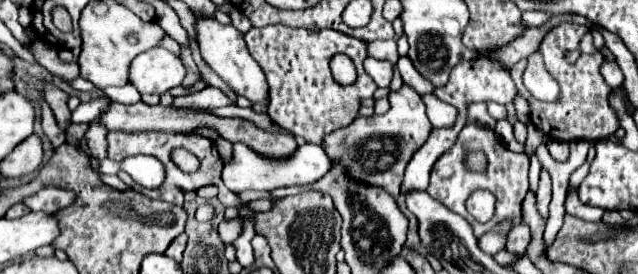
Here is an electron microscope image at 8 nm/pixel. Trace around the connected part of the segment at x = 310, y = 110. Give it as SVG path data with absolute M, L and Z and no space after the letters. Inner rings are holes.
M268 25L268 27L252 27L244 41L248 45L250 55L260 63L266 79L270 83L270 103L268 115L284 129L294 135L304 137L308 143L322 145L324 137L336 129L348 127L358 115L360 99L372 99L378 89L372 83L372 77L366 75L362 61L366 59L366 43L344 35L334 29L292 29L286 25ZM336 53L346 53L352 57L358 79L352 85L340 85L334 81L330 71L330 59Z

